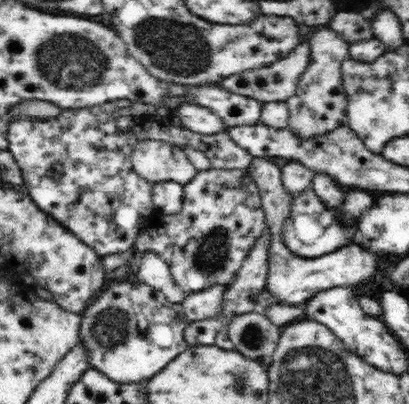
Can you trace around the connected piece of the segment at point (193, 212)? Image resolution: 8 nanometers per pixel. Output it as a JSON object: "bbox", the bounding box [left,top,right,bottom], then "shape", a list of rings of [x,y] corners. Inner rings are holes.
{"bbox":[135,168,265,291],"shape":[[[215,168],[198,170],[193,181],[183,186],[185,197],[181,211],[165,214],[160,221],[149,221],[138,235],[135,251],[160,255],[183,291],[191,291],[187,279],[189,269],[201,269],[207,275],[205,289],[214,285],[228,286],[257,237],[264,232],[265,213],[259,188],[248,170]]]}

